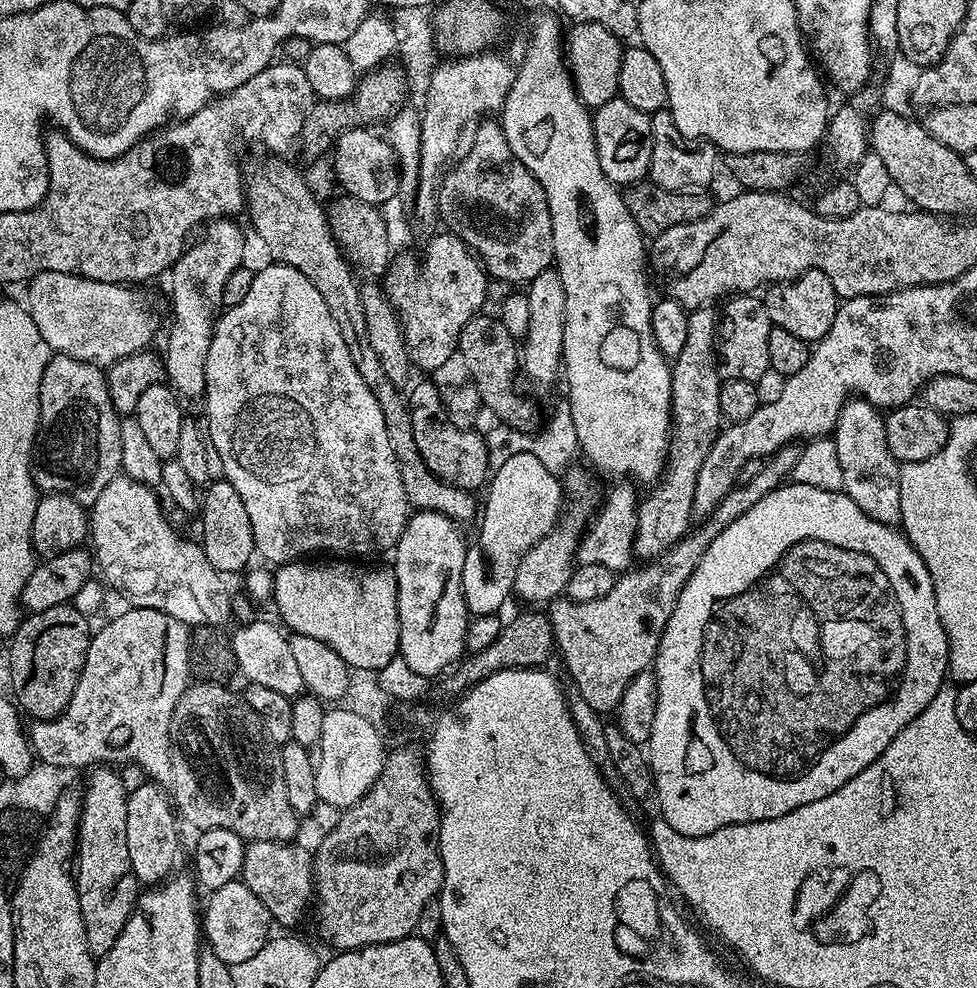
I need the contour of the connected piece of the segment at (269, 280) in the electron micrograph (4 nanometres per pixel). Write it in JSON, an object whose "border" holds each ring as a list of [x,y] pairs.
{"border":[[[268,262],[261,272],[257,271],[253,275],[246,298],[242,298],[238,306],[227,309],[217,319],[210,342],[210,354],[206,354],[206,382],[208,384],[204,387],[202,397],[204,412],[208,415],[206,439],[218,464],[220,459],[220,464],[224,467],[223,479],[229,480],[234,490],[238,490],[238,498],[242,498],[246,514],[250,514],[256,552],[264,555],[269,560],[269,565],[291,564],[293,560],[307,557],[307,552],[336,552],[332,554],[339,554],[344,558],[368,558],[364,556],[384,552],[387,548],[388,551],[395,549],[408,521],[410,507],[402,486],[399,463],[395,460],[394,450],[391,449],[386,434],[382,409],[370,387],[366,386],[358,374],[345,339],[338,331],[338,322],[334,322],[330,309],[326,307],[326,298],[318,294],[314,282],[310,282],[306,274],[302,274],[294,266]]]}

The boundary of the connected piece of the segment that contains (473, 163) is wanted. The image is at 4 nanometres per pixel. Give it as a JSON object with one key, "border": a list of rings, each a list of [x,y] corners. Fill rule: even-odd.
{"border":[[[481,119],[474,131],[468,153],[466,148],[439,181],[439,219],[444,219],[443,227],[478,257],[493,281],[526,286],[554,264],[554,234],[546,194],[534,174],[510,150],[499,119]]]}

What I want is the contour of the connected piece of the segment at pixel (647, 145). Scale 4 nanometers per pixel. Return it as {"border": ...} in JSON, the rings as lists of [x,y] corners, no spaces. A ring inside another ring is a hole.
{"border":[[[618,94],[610,102],[606,102],[606,106],[595,109],[592,129],[598,162],[612,184],[639,184],[648,176],[652,153],[652,118],[649,113],[630,106],[630,102],[626,102]]]}

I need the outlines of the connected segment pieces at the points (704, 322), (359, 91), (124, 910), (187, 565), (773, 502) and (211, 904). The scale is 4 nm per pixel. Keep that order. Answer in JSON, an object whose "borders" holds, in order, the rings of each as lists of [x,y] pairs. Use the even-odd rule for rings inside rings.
{"borders":[[[[715,307],[691,309],[686,322],[686,342],[671,361],[672,381],[672,431],[670,447],[664,471],[655,481],[652,493],[639,501],[636,510],[636,541],[633,553],[640,558],[655,558],[673,548],[694,524],[694,486],[698,482],[698,470],[710,446],[714,446],[722,431],[722,417],[718,394],[722,373],[716,362],[716,326],[718,312]]],[[[386,63],[367,71],[359,77],[356,88],[346,100],[315,101],[314,107],[304,124],[299,143],[312,156],[320,156],[329,151],[336,143],[336,137],[348,130],[374,126],[376,122],[386,122],[405,105],[409,95],[405,69],[398,64]],[[406,98],[406,101],[404,101]]],[[[96,766],[88,774],[88,785],[82,791],[80,805],[78,863],[75,865],[74,875],[76,892],[80,895],[78,906],[82,910],[82,922],[86,926],[88,950],[99,958],[106,954],[106,950],[110,950],[110,946],[114,946],[114,942],[118,942],[122,926],[126,926],[131,918],[138,899],[138,881],[130,864],[130,849],[126,846],[126,802],[129,792],[122,786],[122,778],[115,767]]],[[[125,474],[115,476],[98,494],[98,498],[90,505],[90,544],[94,549],[94,560],[98,565],[107,587],[121,592],[133,608],[149,608],[162,610],[162,614],[170,614],[170,618],[178,618],[183,624],[192,628],[198,626],[227,625],[227,620],[233,619],[233,593],[228,593],[225,577],[210,562],[206,562],[206,554],[199,543],[183,540],[172,529],[170,521],[164,517],[160,509],[160,500],[153,489],[140,481],[134,481]]],[[[785,482],[770,494],[766,494],[766,498],[762,498],[762,502],[750,506],[750,510],[746,510],[746,514],[742,514],[742,518],[734,518],[734,522],[730,522],[730,526],[723,528],[718,534],[718,538],[714,538],[714,542],[710,542],[708,549],[701,554],[694,574],[690,574],[682,594],[678,594],[678,602],[674,606],[674,614],[670,614],[670,622],[666,622],[662,642],[656,651],[654,671],[656,674],[656,713],[654,714],[654,726],[650,730],[650,738],[646,745],[646,755],[648,765],[652,767],[654,797],[656,796],[657,802],[660,803],[659,815],[667,824],[674,826],[674,830],[678,830],[678,834],[705,836],[714,834],[714,830],[722,830],[731,824],[773,820],[782,814],[790,814],[790,810],[798,810],[798,806],[806,806],[806,802],[818,802],[818,798],[826,798],[826,794],[834,794],[834,790],[838,790],[838,786],[842,786],[846,782],[850,782],[850,778],[862,774],[862,770],[866,770],[866,766],[873,764],[886,750],[886,746],[890,746],[890,742],[894,742],[898,730],[902,730],[907,724],[914,722],[914,718],[918,718],[918,714],[922,714],[922,710],[926,710],[926,706],[930,706],[930,698],[934,698],[934,694],[938,694],[940,687],[946,683],[946,677],[949,675],[948,639],[946,630],[936,613],[936,599],[930,574],[926,570],[918,550],[914,550],[914,546],[908,541],[903,531],[897,530],[890,524],[874,522],[874,518],[870,518],[862,510],[858,510],[856,503],[850,497],[845,496],[843,491],[831,492],[805,484]]],[[[239,878],[226,882],[226,886],[214,890],[207,898],[208,905],[202,908],[202,936],[207,947],[229,966],[246,962],[246,958],[258,954],[274,928],[274,921],[262,898],[258,898],[258,894]]]]}

